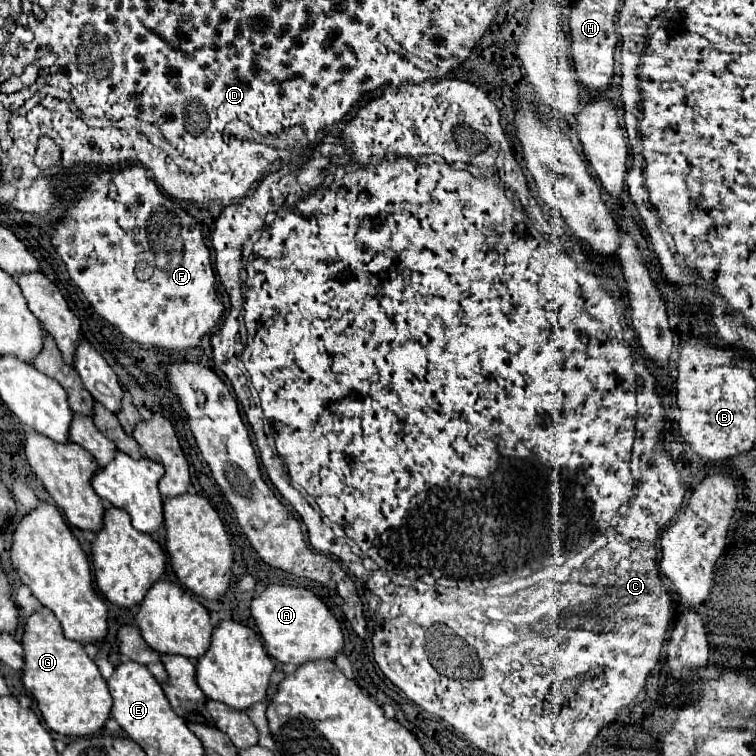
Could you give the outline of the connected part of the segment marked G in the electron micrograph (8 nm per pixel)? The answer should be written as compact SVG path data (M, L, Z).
M40 608L26 618L22 684L36 698L46 726L66 736L88 736L98 732L110 718L110 692L98 666L88 658L80 642L62 636L60 624L48 608Z

